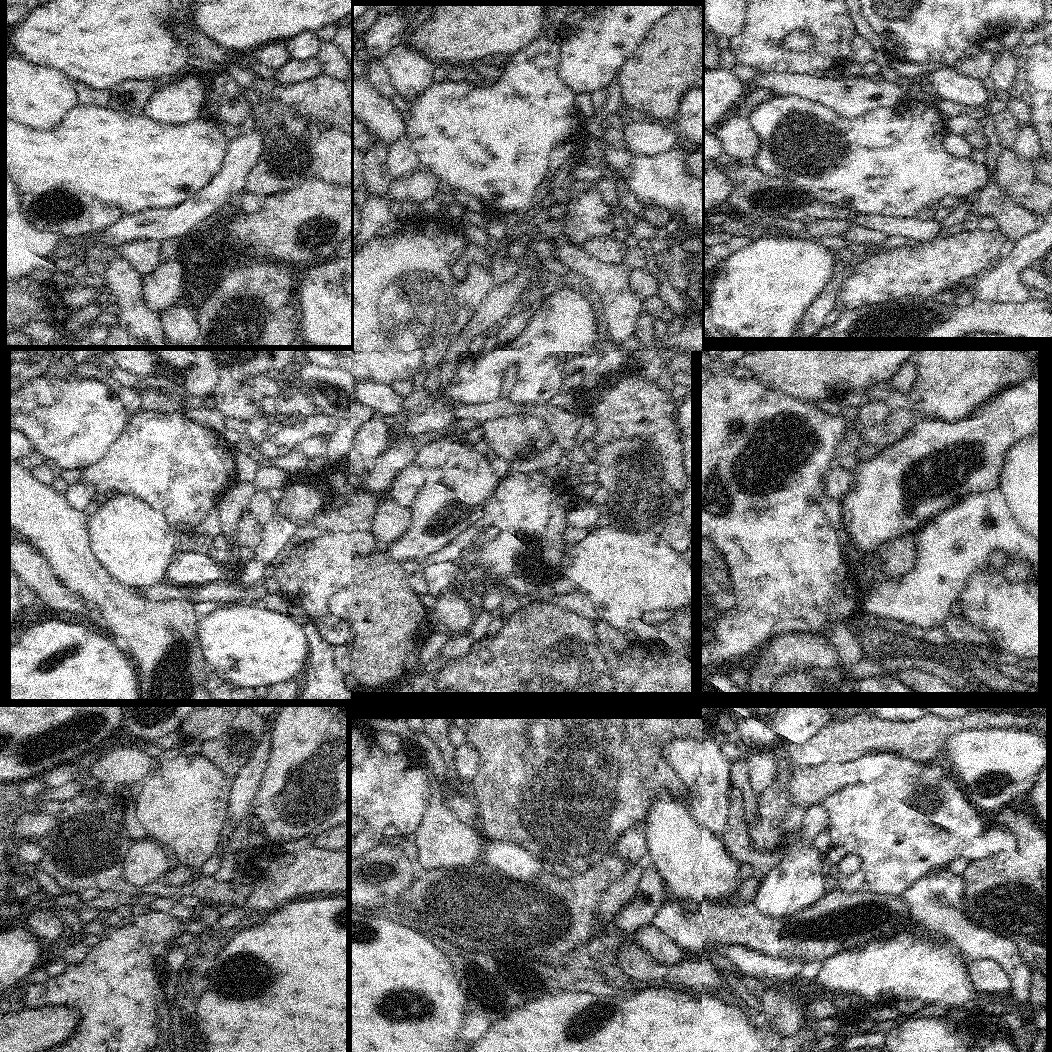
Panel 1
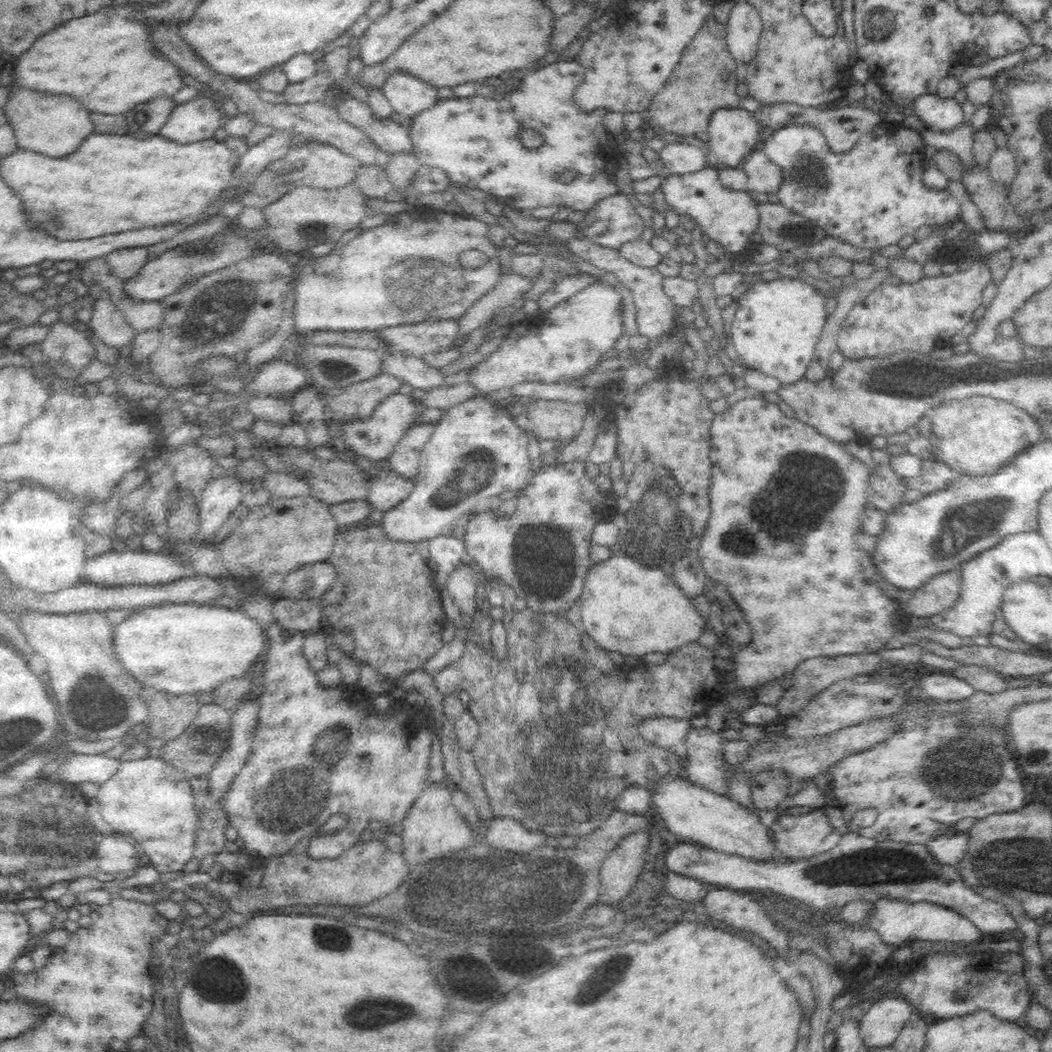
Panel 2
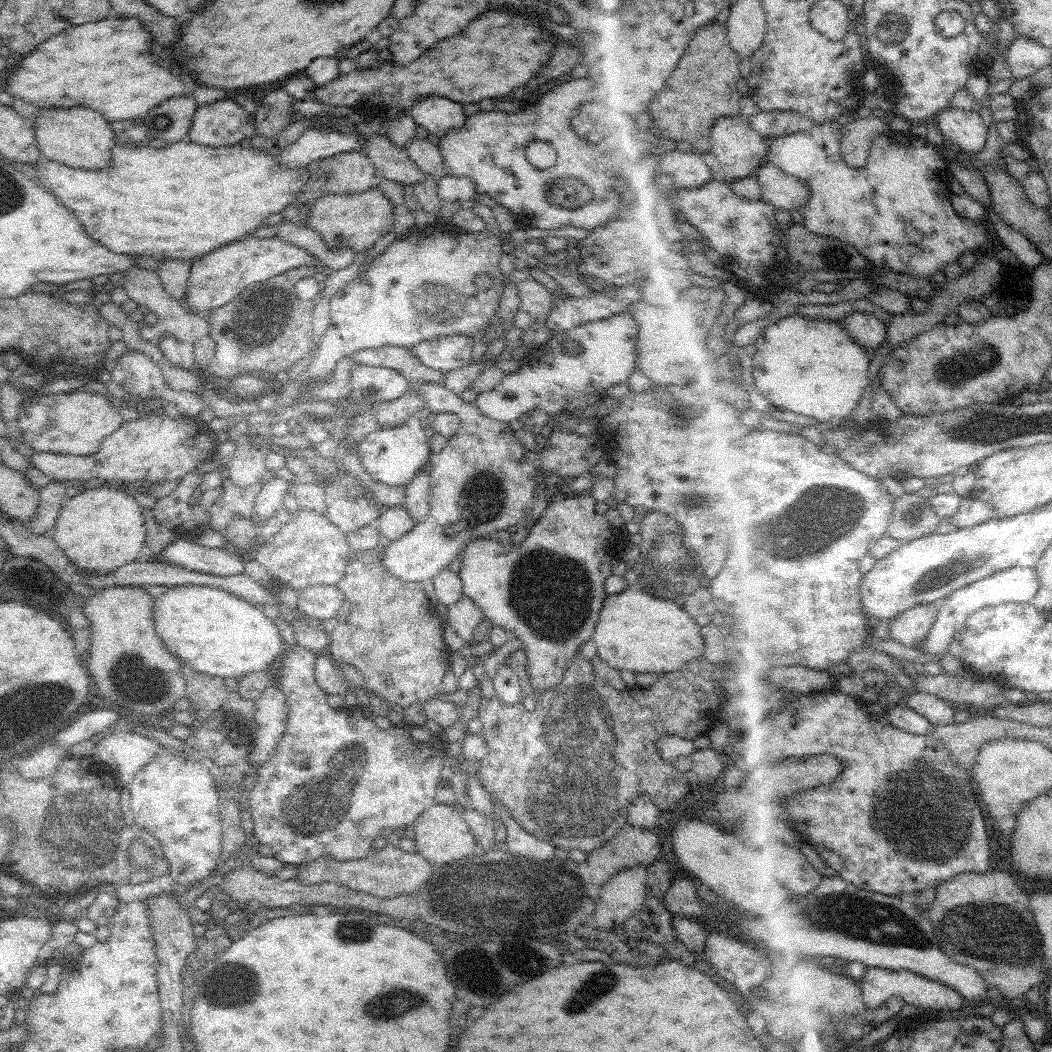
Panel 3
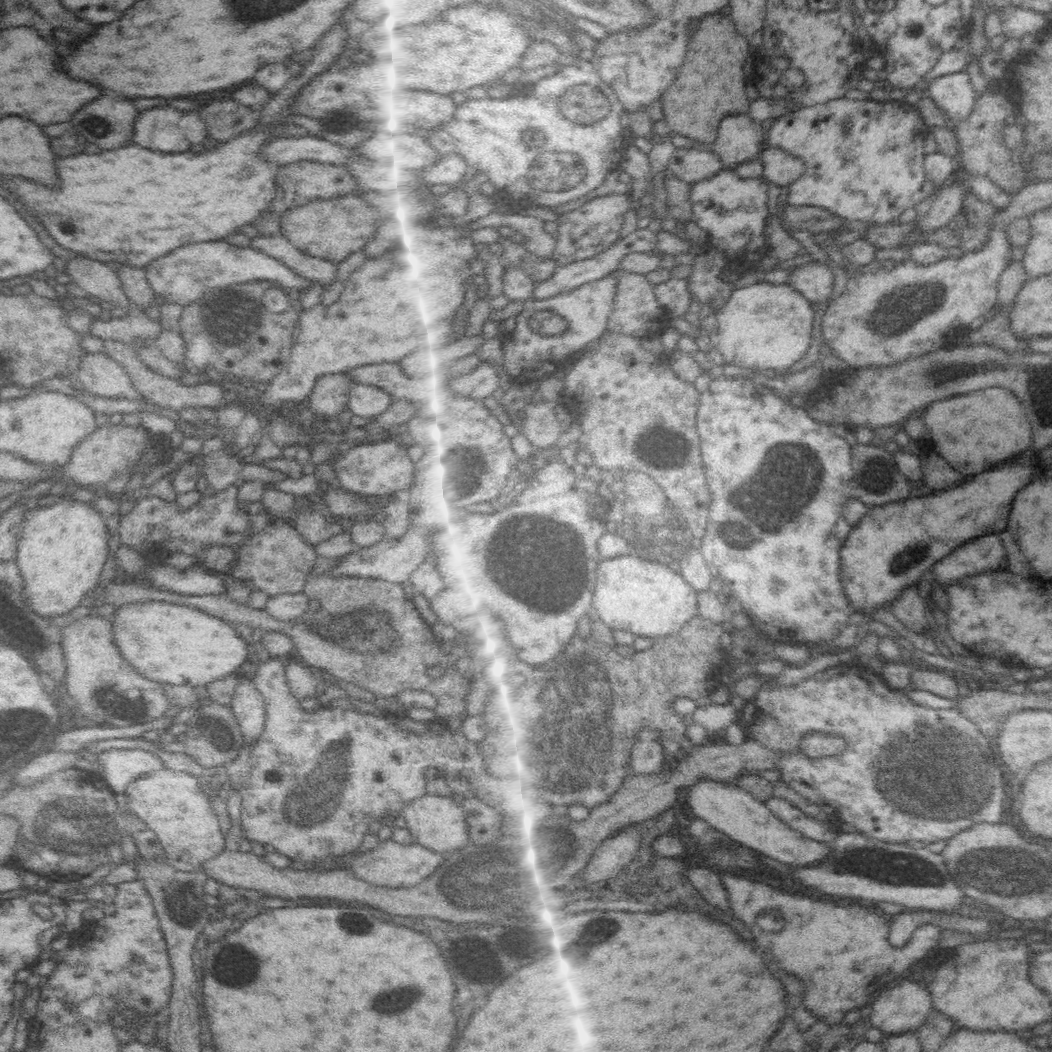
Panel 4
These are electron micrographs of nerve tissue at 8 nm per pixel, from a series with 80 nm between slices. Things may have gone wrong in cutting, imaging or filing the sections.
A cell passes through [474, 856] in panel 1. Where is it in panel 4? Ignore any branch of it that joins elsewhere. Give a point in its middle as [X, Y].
[438, 824]

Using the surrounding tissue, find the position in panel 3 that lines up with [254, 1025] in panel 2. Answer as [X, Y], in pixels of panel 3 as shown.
[276, 1026]

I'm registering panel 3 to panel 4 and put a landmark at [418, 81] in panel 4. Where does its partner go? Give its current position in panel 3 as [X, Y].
[442, 96]

